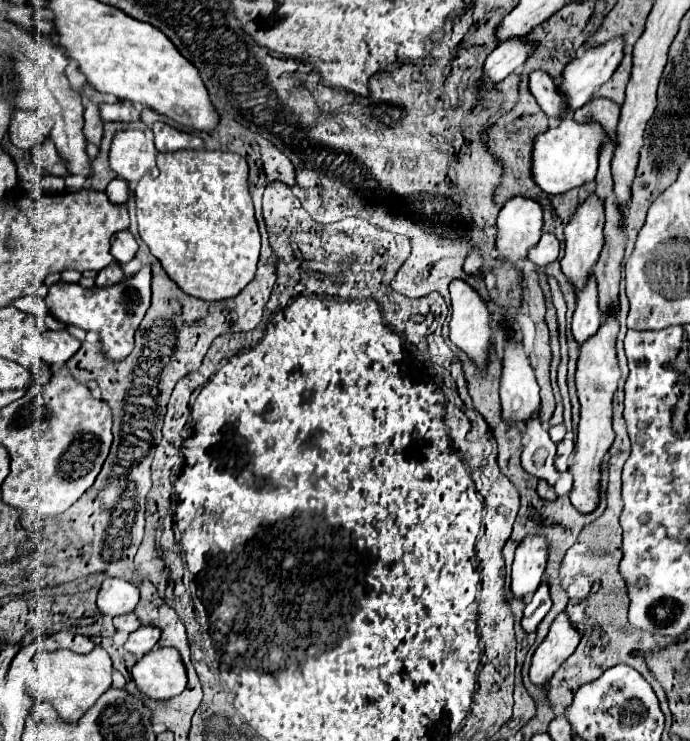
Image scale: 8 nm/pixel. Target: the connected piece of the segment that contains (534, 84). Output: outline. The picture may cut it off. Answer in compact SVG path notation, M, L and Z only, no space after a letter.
M544 70L530 72L530 76L528 76L528 90L532 92L532 96L536 98L538 106L550 118L552 124L560 122L568 114L564 98L558 94L554 80Z

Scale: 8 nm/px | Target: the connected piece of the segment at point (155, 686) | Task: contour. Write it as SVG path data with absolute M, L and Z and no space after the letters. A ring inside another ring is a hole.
M154 648L132 668L132 678L140 692L152 700L166 700L186 688L186 668L176 648Z

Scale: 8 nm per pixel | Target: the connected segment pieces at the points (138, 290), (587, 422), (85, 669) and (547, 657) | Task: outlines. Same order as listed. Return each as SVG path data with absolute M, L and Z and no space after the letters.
M144 266L136 276L124 278L116 286L108 288L82 288L80 284L58 282L50 286L46 296L46 306L52 316L66 324L96 332L104 346L104 356L108 360L122 360L134 348L134 332L138 330L148 306L150 306L150 266Z
M608 314L606 322L600 326L598 334L592 336L580 348L578 370L576 370L576 388L580 398L580 424L578 424L578 440L576 440L576 454L568 468L572 474L574 486L570 492L570 502L578 512L592 512L600 502L600 472L602 472L602 458L612 446L614 430L612 430L612 396L618 388L620 368L616 360L616 336L618 336L618 322L612 314Z
M96 646L90 654L74 654L70 650L46 652L40 650L32 660L32 672L28 674L26 688L34 700L48 700L66 722L76 722L94 706L94 702L112 686L112 660L104 648Z
M560 612L544 642L536 648L532 666L530 666L530 680L534 684L546 684L552 674L558 670L558 666L576 650L580 642L580 634L572 626L570 618L566 612Z

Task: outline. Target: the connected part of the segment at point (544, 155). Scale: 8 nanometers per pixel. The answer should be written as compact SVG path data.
M566 116L560 124L538 134L532 146L532 178L538 188L546 194L562 194L594 180L598 168L598 150L606 140L604 136L606 134L600 130L600 124L578 124L572 120L572 116Z

